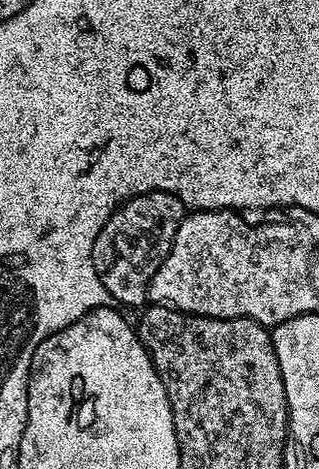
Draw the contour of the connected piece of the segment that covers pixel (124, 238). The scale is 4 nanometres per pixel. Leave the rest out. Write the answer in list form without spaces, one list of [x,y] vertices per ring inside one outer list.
[[[166,191],[135,195],[113,212],[113,216],[103,225],[99,237],[95,237],[93,264],[95,273],[99,273],[99,281],[103,281],[114,304],[136,309],[146,306],[151,281],[167,257],[175,241],[175,233],[179,233],[179,225],[185,220],[186,214],[183,201]]]

